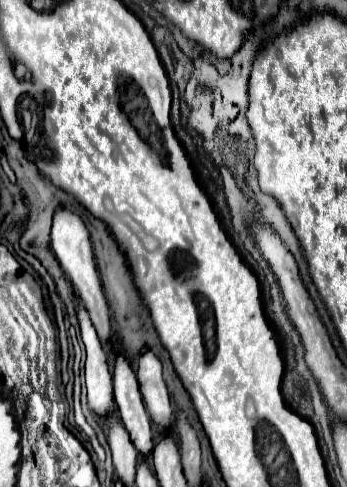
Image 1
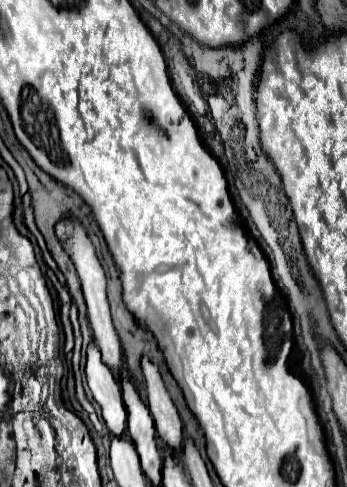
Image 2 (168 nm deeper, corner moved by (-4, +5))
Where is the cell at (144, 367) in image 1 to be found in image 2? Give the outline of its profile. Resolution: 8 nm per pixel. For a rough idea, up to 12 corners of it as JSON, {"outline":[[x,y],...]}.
{"outline":[[158,368],[142,372],[156,432],[168,448],[182,444],[182,420]]}

